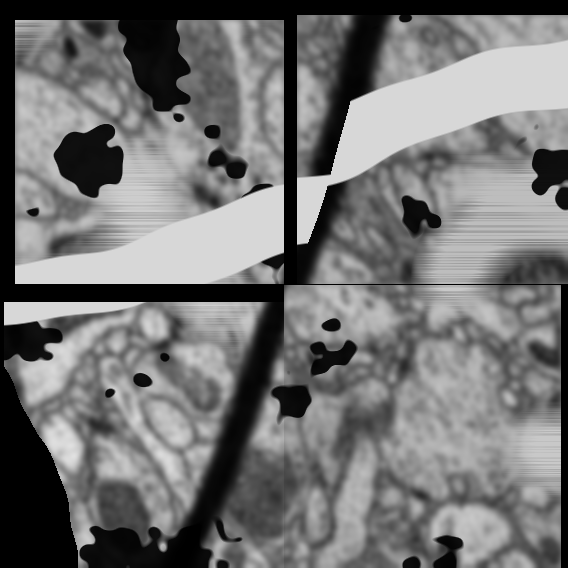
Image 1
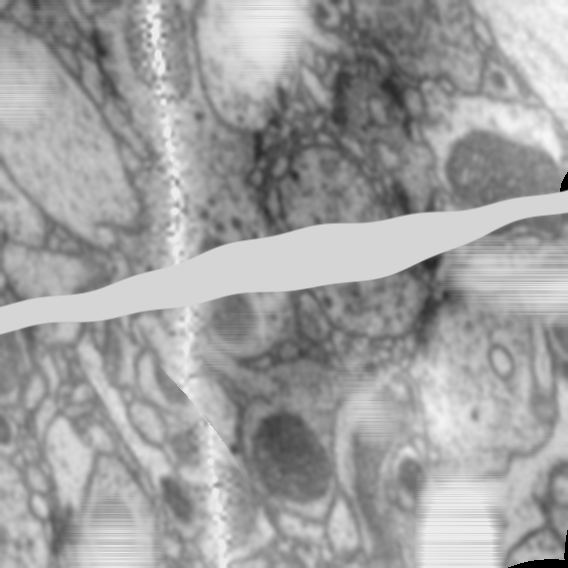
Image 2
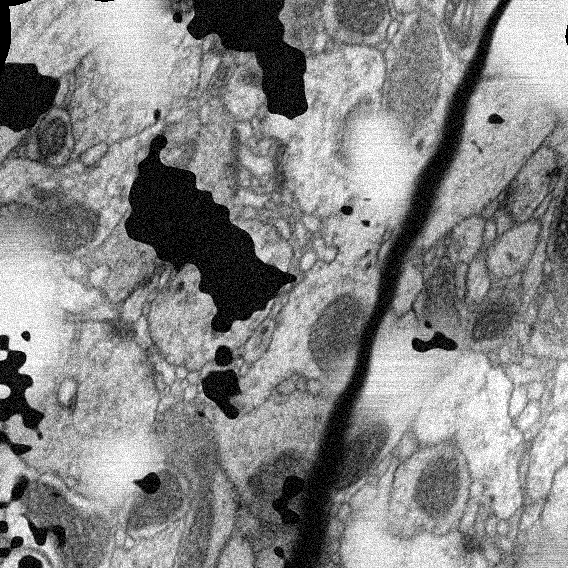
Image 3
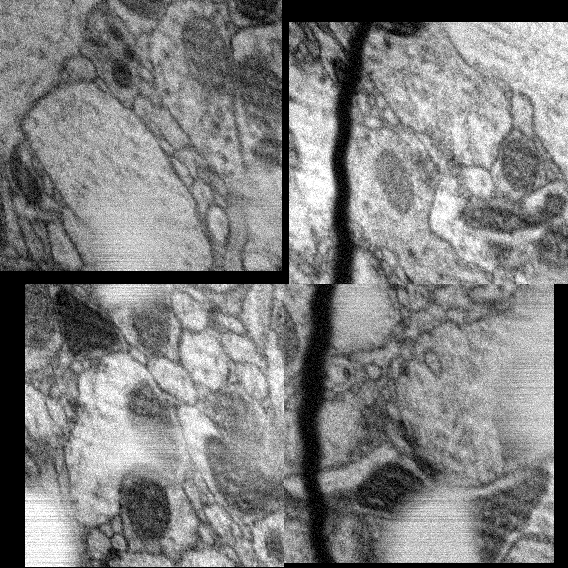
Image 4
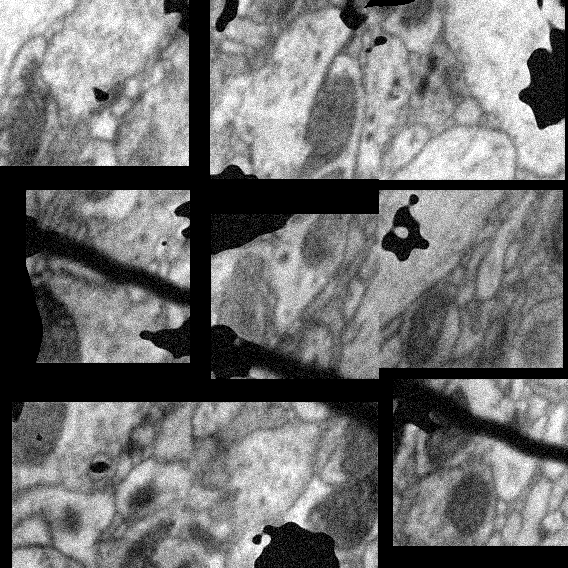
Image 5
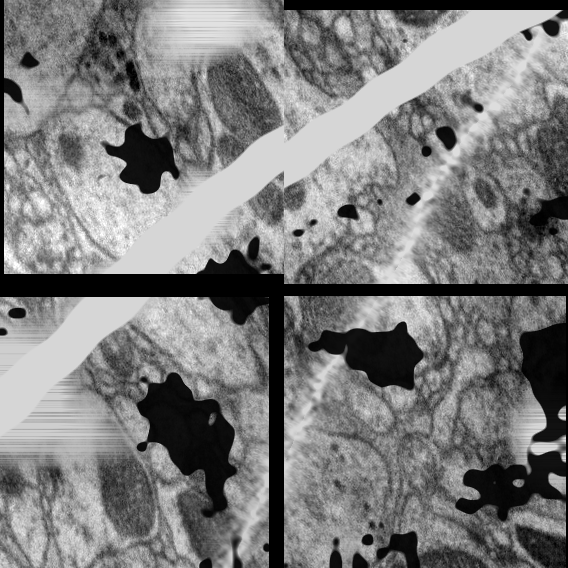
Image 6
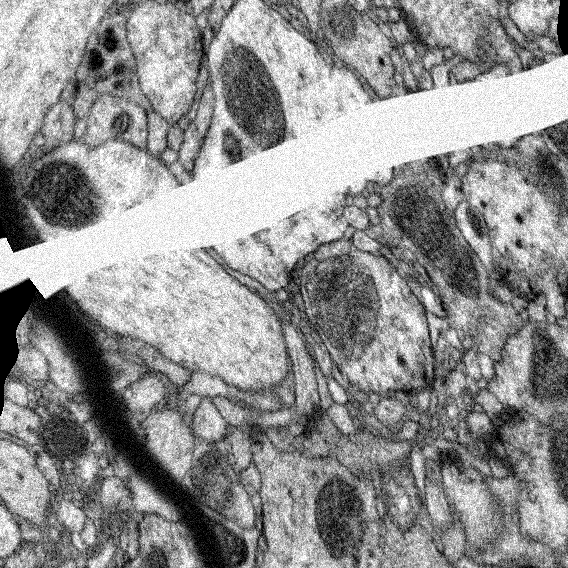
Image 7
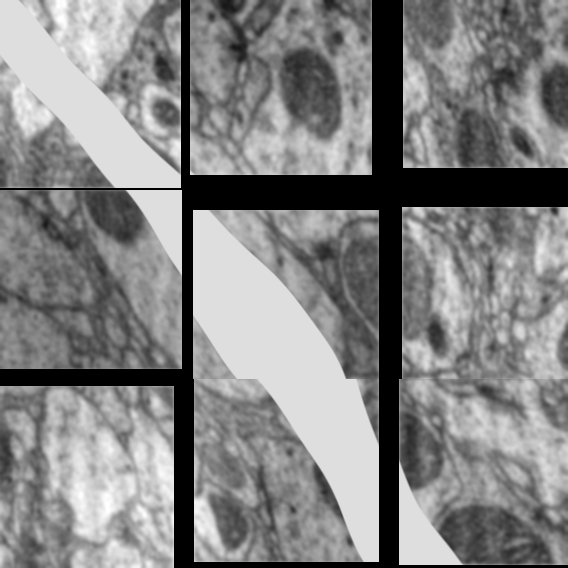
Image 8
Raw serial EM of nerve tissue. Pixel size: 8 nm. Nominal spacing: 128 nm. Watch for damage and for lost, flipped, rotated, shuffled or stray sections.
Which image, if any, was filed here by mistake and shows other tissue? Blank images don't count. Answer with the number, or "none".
none

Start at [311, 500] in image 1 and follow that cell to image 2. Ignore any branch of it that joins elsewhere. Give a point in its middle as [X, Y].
[344, 533]

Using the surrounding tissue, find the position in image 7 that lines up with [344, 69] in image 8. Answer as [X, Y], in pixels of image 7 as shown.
[289, 82]

